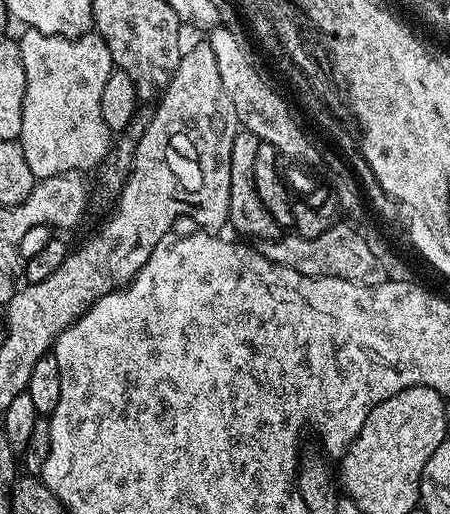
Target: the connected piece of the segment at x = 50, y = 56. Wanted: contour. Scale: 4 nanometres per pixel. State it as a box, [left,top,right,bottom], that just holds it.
[18,30,115,180]

